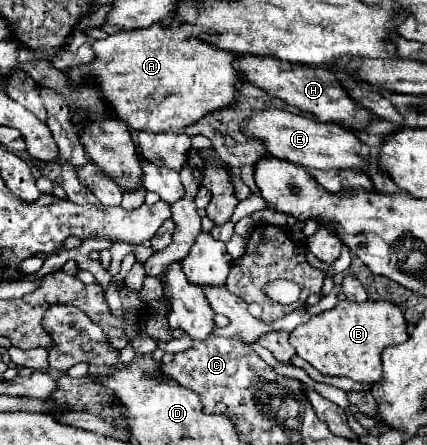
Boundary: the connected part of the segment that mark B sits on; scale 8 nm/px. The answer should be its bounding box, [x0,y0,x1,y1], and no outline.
[291,301,409,383]

